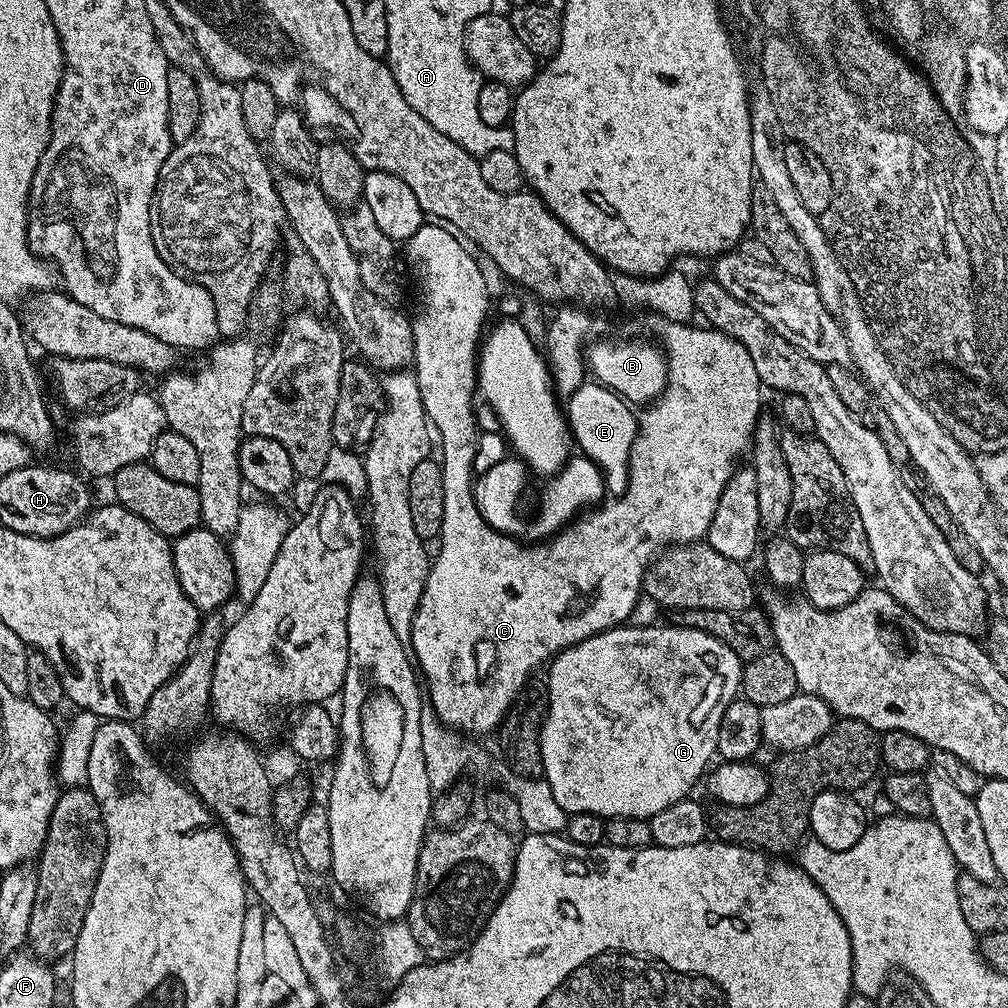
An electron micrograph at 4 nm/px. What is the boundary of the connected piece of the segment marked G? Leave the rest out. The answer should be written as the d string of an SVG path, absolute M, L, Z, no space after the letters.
M669 622L665 628L660 627L617 626L607 628L604 632L595 632L590 638L570 646L565 652L559 652L547 665L548 712L544 716L544 724L540 727L543 779L547 780L555 801L568 814L589 812L605 818L613 816L650 818L654 814L658 814L658 810L666 810L666 806L674 806L674 802L685 799L691 793L688 791L699 780L701 783L702 777L709 771L710 765L713 763L718 742L718 726L722 726L722 714L726 714L726 706L730 706L730 702L737 699L740 692L740 675L744 673L744 664L738 658L738 654L734 654L734 650L730 650L730 646L726 646L726 642L718 642L718 638L714 638L702 630L682 628L675 622Z

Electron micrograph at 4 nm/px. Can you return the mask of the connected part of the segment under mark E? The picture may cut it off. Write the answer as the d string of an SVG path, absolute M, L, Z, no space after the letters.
M599 382L580 384L566 400L566 419L575 447L603 472L604 487L612 498L620 496L628 485L628 459L638 427L637 413L632 411L631 403Z

